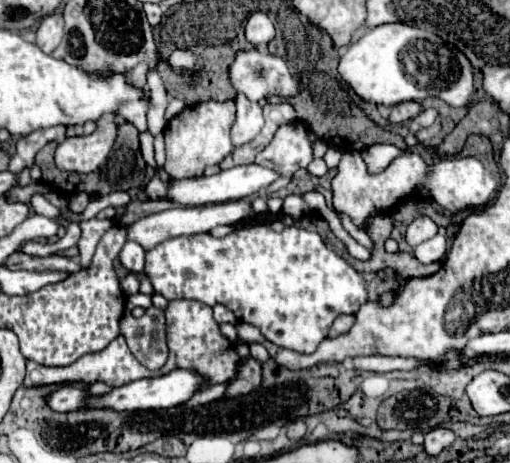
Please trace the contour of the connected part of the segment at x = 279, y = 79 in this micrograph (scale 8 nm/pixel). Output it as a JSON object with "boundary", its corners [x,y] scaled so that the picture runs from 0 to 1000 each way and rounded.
{"boundary":[[[506,102],[490,110],[467,110],[459,119],[459,132],[451,136],[451,179],[463,192],[463,201],[482,205],[490,218],[510,218],[529,205],[549,205],[549,210],[576,210],[588,201],[588,166],[573,162],[561,132],[549,127],[545,119],[518,114]]]}

